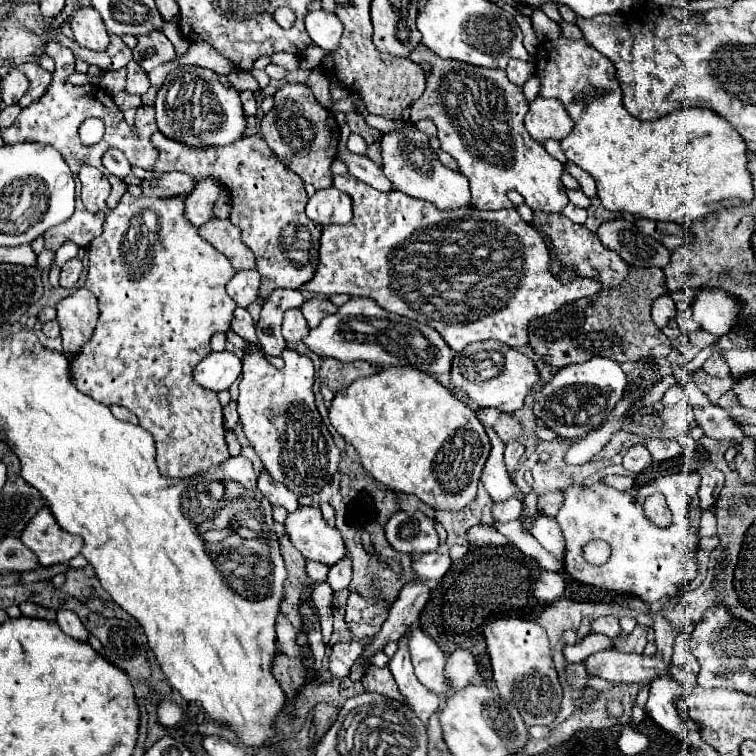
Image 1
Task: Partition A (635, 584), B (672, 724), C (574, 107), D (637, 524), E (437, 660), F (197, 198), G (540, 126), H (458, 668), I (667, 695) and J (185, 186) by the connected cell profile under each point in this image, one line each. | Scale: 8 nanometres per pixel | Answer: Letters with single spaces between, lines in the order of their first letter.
A D
B I
C
E
F
G
H
J

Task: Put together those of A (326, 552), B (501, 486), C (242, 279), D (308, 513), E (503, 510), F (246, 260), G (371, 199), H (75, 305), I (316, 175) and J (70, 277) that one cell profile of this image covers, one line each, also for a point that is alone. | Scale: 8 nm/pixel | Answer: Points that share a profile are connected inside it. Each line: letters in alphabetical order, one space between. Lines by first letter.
A D
B
C
E
F
G
H
I
J

